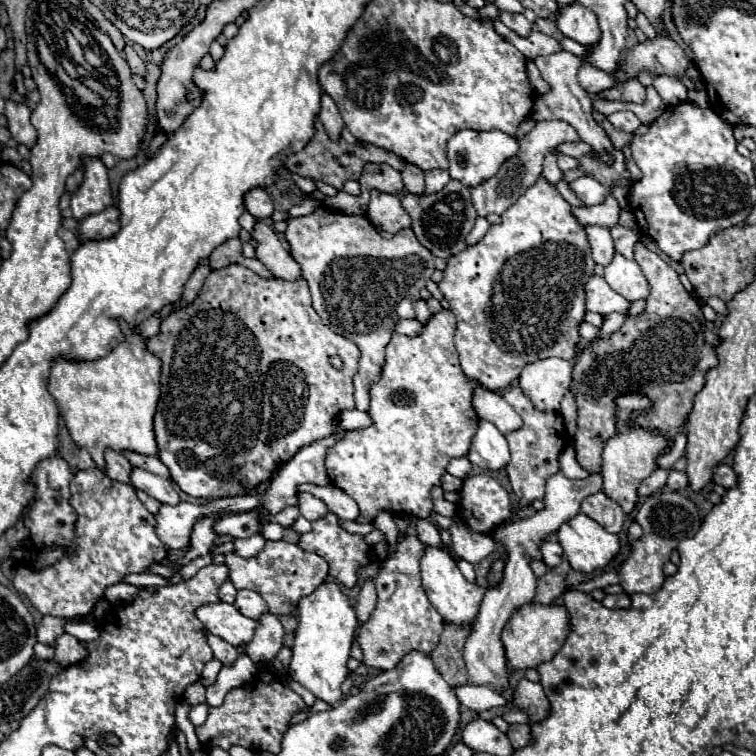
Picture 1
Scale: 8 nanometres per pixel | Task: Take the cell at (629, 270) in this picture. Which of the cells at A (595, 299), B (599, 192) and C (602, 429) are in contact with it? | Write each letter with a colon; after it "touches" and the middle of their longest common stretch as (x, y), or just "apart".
A: touches (614, 290)
B: apart
C: touches (644, 277)

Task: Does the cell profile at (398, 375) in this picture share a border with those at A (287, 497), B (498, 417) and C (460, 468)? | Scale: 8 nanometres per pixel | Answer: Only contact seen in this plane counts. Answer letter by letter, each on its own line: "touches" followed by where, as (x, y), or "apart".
A: touches (325, 457)
B: touches (472, 405)
C: touches (451, 459)

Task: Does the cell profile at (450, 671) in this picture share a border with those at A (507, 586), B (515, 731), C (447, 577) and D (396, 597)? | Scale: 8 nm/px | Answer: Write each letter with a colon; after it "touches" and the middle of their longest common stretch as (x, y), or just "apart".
A: touches (463, 654)
B: apart
C: touches (457, 623)
D: touches (438, 638)

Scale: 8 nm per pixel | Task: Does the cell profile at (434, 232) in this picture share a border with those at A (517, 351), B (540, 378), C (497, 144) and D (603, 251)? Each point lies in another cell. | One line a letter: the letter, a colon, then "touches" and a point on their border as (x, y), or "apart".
A: touches (458, 252)
B: apart
C: touches (461, 183)
D: apart

